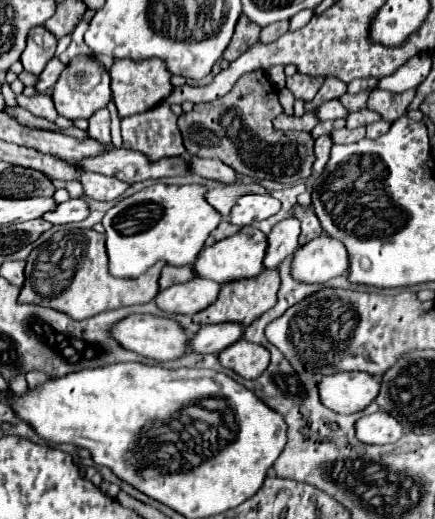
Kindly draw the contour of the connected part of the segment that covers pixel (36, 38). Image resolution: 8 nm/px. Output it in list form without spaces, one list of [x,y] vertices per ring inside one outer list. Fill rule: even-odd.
[[[34,27],[28,33],[28,45],[26,45],[22,59],[20,59],[24,69],[34,75],[40,75],[42,69],[46,67],[46,63],[54,57],[56,45],[58,45],[58,39],[54,35],[50,35],[48,29]]]

